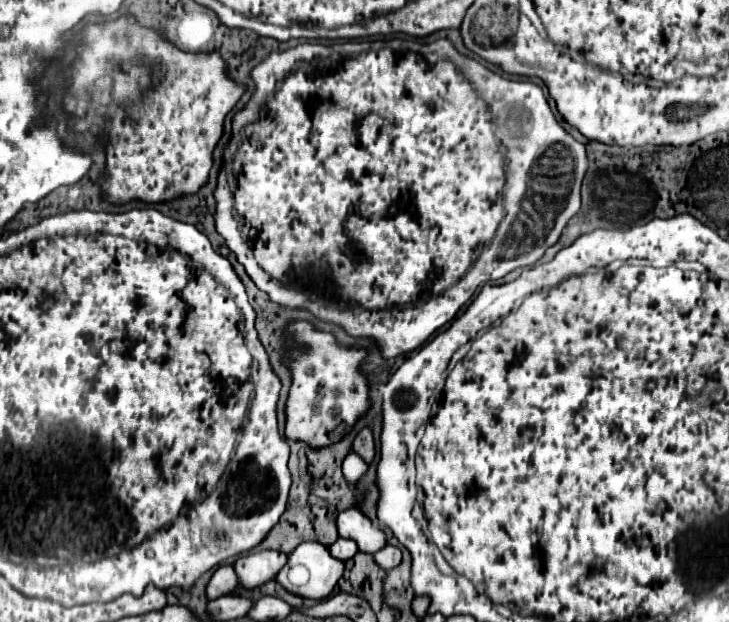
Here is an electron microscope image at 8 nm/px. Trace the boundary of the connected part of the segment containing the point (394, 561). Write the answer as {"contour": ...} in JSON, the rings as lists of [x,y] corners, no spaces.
{"contour":[[[386,545],[384,549],[380,549],[380,553],[374,555],[374,561],[376,561],[382,569],[390,571],[390,569],[394,569],[394,567],[400,565],[400,561],[402,561],[402,553],[400,553],[398,547]]]}

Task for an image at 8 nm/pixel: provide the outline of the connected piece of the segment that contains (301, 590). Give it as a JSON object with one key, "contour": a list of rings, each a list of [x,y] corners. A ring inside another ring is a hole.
{"contour":[[[310,541],[310,543],[298,545],[294,549],[294,553],[288,555],[288,565],[278,573],[276,581],[294,595],[322,601],[334,591],[342,573],[344,573],[344,563],[332,559],[332,555],[328,553],[328,549],[324,545]],[[292,565],[304,565],[308,569],[310,579],[304,587],[296,587],[290,583],[288,571],[292,569]]]}

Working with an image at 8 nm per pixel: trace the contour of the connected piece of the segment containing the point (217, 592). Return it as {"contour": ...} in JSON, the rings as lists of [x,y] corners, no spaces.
{"contour":[[[222,565],[214,571],[214,575],[208,583],[206,595],[212,601],[212,599],[218,599],[222,595],[230,595],[236,587],[238,587],[238,575],[236,575],[234,567],[232,565]]]}

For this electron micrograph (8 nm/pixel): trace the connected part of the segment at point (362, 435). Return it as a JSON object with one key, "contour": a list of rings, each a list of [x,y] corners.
{"contour":[[[362,429],[354,439],[354,453],[360,455],[366,463],[372,463],[374,459],[374,439],[370,429]]]}

